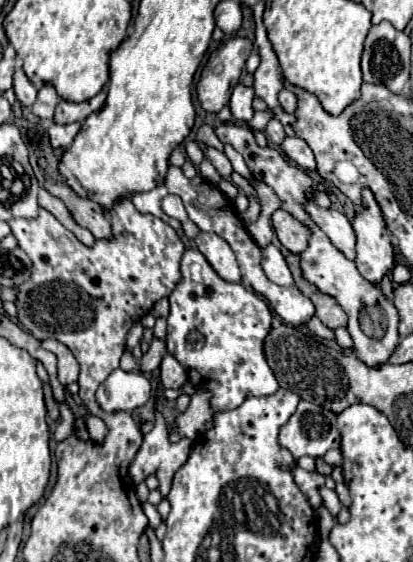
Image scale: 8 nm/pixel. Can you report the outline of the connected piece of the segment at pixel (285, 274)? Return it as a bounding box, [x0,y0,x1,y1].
[261,245,293,285]

